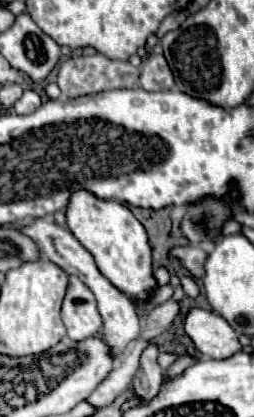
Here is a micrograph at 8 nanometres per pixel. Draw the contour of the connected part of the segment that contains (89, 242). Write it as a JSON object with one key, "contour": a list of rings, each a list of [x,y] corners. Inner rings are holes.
{"contour":[[[86,189],[80,193],[72,193],[66,207],[66,225],[72,235],[88,249],[102,271],[102,275],[126,295],[132,295],[140,301],[148,301],[154,291],[152,277],[152,255],[148,245],[148,235],[142,223],[134,217],[134,213],[118,201],[104,201]]]}

